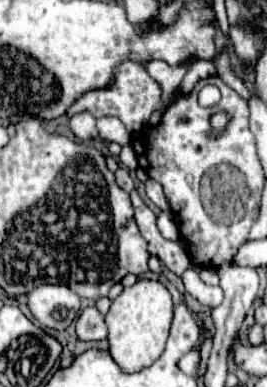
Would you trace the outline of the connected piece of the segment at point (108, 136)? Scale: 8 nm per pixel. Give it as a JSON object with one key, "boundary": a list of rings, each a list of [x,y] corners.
{"boundary":[[[104,116],[97,121],[97,130],[99,136],[105,142],[117,142],[117,144],[127,144],[129,136],[127,136],[127,128],[123,126],[123,122],[119,118],[111,118]]]}

